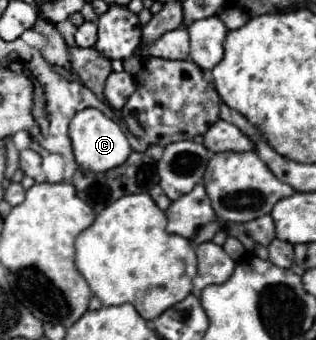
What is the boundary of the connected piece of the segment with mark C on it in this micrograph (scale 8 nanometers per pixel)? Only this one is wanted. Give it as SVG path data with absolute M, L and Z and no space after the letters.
M99 109L79 111L69 123L69 137L73 141L73 153L75 153L77 165L87 171L103 173L113 167L119 167L121 163L125 163L125 159L131 153L129 141L125 137L125 133L121 131L121 127L115 121L111 121L109 117L105 117Z

